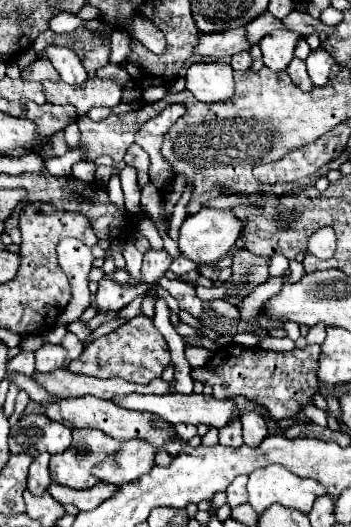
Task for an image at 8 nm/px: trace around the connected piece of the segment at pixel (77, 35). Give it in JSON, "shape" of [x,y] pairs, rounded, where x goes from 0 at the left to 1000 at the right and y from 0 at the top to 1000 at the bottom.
{"shape":[[[239,49],[217,53],[199,65],[160,65],[148,57],[120,61],[103,80],[97,80],[97,99],[103,110],[125,110],[131,91],[137,87],[188,87],[199,95],[211,95],[234,118],[234,125],[256,137],[256,133],[279,133],[291,125],[308,121],[308,106],[313,106],[313,80],[291,80],[285,68],[274,68],[268,61],[245,57]]]}

